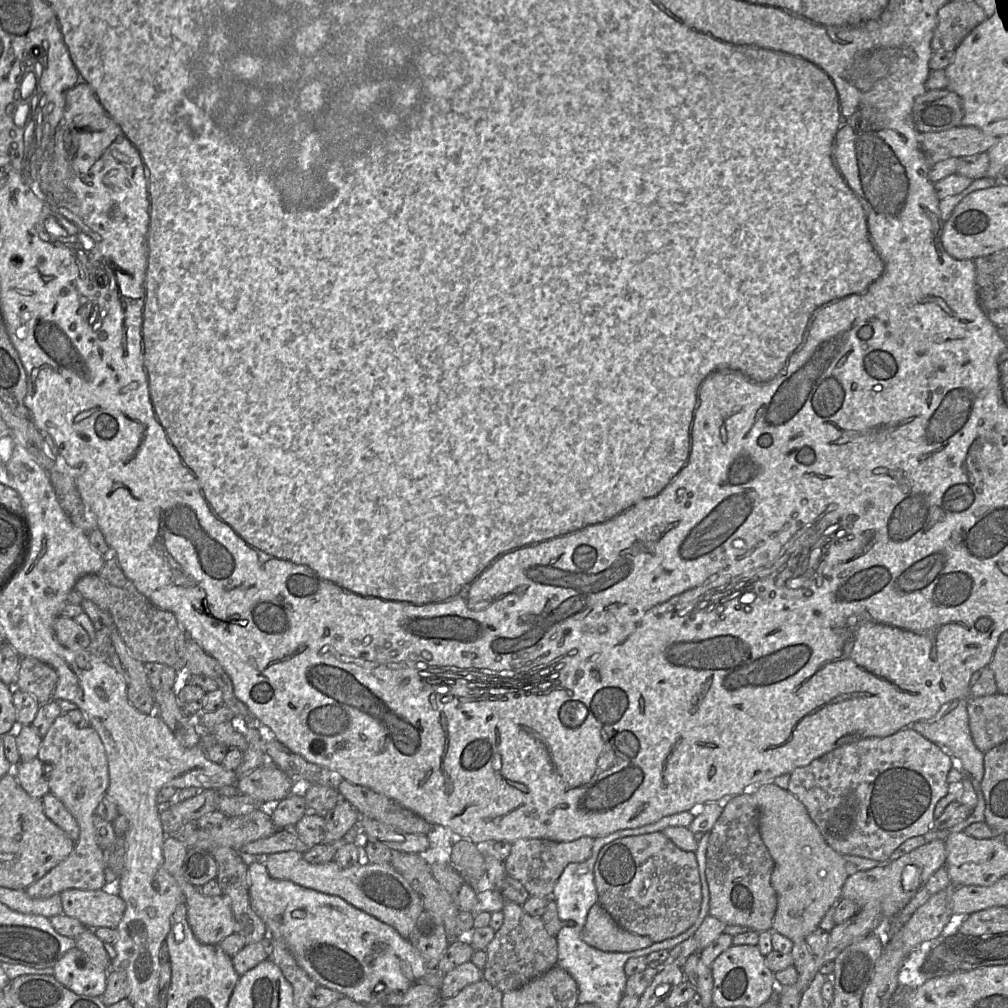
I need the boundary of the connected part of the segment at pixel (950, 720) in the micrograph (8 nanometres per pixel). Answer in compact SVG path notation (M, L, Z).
M966 700L950 712L941 712L936 718L920 721L911 727L936 743L959 763L965 774L980 782L984 776L984 753L975 745L970 728Z

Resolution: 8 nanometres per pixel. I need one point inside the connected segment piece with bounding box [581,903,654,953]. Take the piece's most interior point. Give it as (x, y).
(600, 931)

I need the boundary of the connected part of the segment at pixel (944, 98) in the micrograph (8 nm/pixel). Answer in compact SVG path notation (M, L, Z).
M947 88L927 90L915 98L912 118L918 132L939 132L960 126L961 98Z

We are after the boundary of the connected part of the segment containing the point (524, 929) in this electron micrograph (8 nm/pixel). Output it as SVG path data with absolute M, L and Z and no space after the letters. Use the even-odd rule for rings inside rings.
M505 900L501 928L486 947L483 978L502 993L517 990L557 965L557 941L548 934L540 917L527 914L522 905Z

